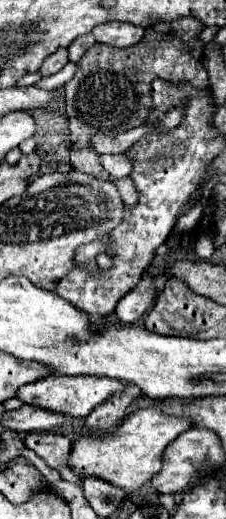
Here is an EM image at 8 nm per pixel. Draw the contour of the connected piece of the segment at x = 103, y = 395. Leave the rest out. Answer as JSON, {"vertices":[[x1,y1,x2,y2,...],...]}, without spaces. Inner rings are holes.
{"vertices":[[49,374,37,382,25,384,17,390,17,398,23,404,29,406,37,406,43,410,51,410,51,412,59,412,71,418,85,418,89,416,89,412,105,402,109,396,117,394,123,388,123,382,111,380,111,378,99,378,99,376,57,376,57,374]]}

